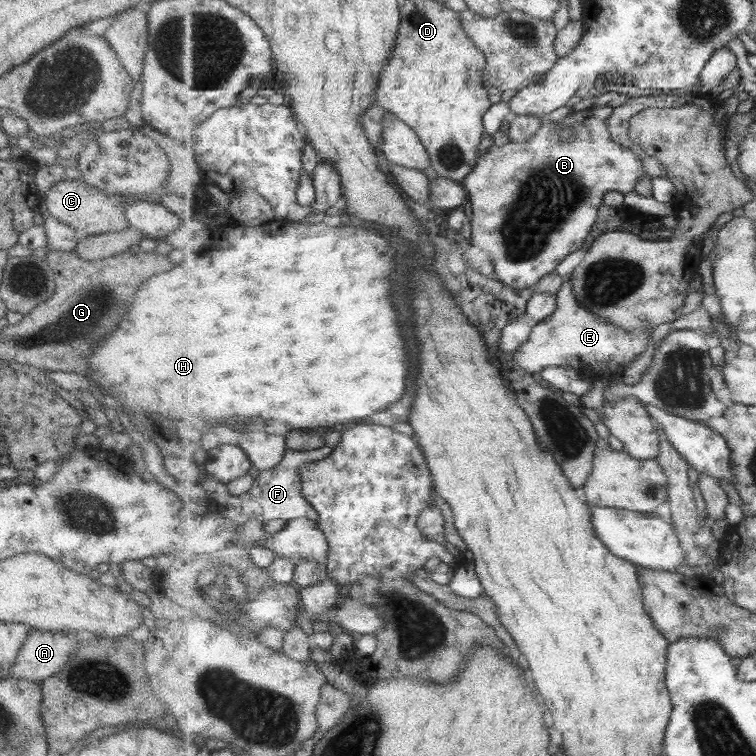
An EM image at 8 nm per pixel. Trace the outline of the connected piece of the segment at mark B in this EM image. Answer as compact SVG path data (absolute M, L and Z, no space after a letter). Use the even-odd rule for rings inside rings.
M611 106L589 107L571 112L560 122L544 119L541 128L528 141L493 145L478 158L474 171L463 182L473 208L471 245L489 254L497 280L515 289L537 286L569 254L583 249L607 192L633 192L639 179L648 176L645 162L635 152L613 142L607 124L613 112ZM567 127L575 129L575 138L571 142L563 142L561 137L561 131Z

